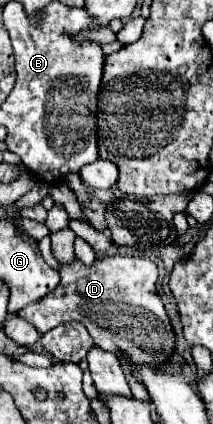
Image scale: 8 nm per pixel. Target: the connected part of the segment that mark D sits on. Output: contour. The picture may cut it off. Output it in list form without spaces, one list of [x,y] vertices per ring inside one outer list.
[[[112,255],[112,257],[98,257],[90,267],[84,265],[80,259],[74,259],[72,263],[60,263],[60,285],[70,289],[54,289],[48,293],[48,297],[42,297],[42,305],[30,303],[26,309],[20,311],[20,317],[28,319],[38,333],[46,333],[54,329],[60,323],[68,321],[82,321],[92,335],[94,343],[106,351],[112,353],[126,353],[132,359],[132,369],[140,367],[142,363],[152,363],[154,367],[164,367],[166,359],[170,357],[174,349],[174,331],[170,325],[170,319],[166,315],[164,303],[156,293],[156,279],[158,279],[158,267],[154,261],[144,257],[124,257],[124,255]]]

